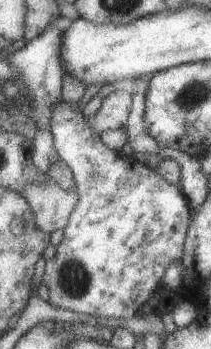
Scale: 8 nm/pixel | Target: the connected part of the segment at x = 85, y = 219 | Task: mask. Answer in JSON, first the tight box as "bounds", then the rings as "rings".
{"bounds":[41,100,193,320],"rings":[[[63,100],[63,103],[59,103],[59,105],[53,109],[51,125],[53,125],[51,130],[55,136],[57,153],[59,153],[63,161],[73,170],[79,199],[75,211],[71,213],[69,225],[67,225],[64,230],[63,239],[57,246],[55,256],[48,259],[45,264],[45,272],[41,280],[49,289],[50,302],[63,310],[85,313],[98,319],[101,319],[101,317],[109,317],[109,320],[113,319],[113,317],[117,319],[127,319],[127,317],[140,315],[140,310],[143,305],[149,301],[150,296],[153,295],[153,291],[157,289],[157,285],[164,281],[167,267],[169,267],[173,261],[182,263],[183,255],[185,255],[185,241],[187,241],[187,233],[189,232],[191,219],[193,219],[193,205],[186,194],[183,193],[183,190],[179,186],[168,182],[157,169],[151,168],[149,165],[145,165],[145,163],[141,163],[141,161],[130,155],[107,147],[102,140],[102,134],[97,133],[97,131],[91,127],[91,124],[83,112],[79,112],[77,109],[71,109],[69,102]]]}

